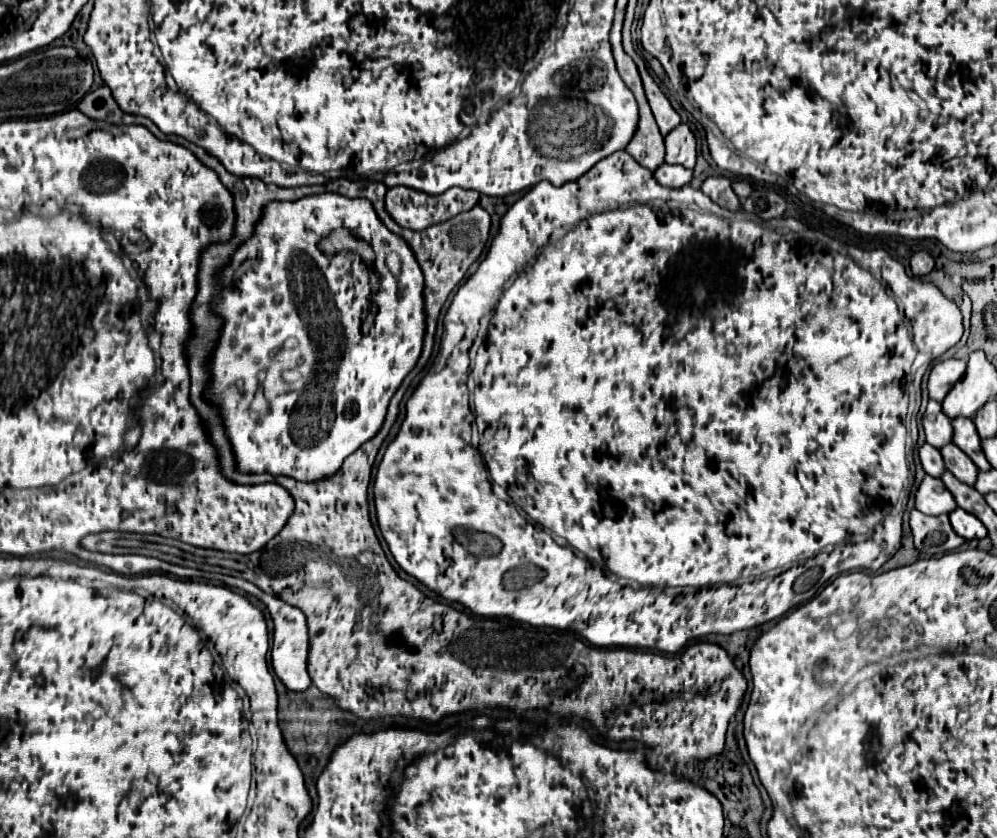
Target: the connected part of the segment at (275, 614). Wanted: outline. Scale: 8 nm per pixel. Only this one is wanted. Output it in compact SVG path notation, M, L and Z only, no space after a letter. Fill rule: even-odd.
M233 577L233 588L237 588L242 592L257 596L269 610L271 618L273 618L273 648L271 648L271 664L273 670L277 674L277 678L285 684L285 688L289 688L291 692L305 692L311 684L311 678L307 674L307 652L309 652L309 636L307 636L307 622L301 610L297 610L295 606L265 594L253 583L244 580L240 577Z

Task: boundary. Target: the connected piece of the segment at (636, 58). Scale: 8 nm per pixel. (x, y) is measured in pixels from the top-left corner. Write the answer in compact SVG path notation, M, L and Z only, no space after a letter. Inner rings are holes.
M623 42L623 48L625 48L625 52L633 58L633 62L635 62L637 68L639 68L639 74L641 74L641 80L643 80L643 88L645 88L645 96L647 96L647 102L649 102L649 106L651 106L651 110L653 110L653 116L655 116L655 122L657 122L661 134L663 134L663 136L669 134L669 132L681 122L679 114L673 110L673 106L671 106L669 100L665 98L665 94L659 90L659 86L655 84L655 80L653 80L651 74L647 72L643 58L633 50L631 42Z

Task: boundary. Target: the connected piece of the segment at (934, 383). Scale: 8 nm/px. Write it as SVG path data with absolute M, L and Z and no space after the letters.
M943 360L937 362L929 374L929 396L935 402L943 402L945 394L953 388L953 384L965 374L967 362L965 360Z

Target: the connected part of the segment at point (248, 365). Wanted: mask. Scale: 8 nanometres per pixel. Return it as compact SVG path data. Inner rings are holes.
M325 192L325 194L319 194L319 196L307 196L305 200L297 200L297 202L271 202L265 208L263 218L257 222L255 234L233 254L229 270L225 270L225 274L221 276L221 278L225 278L225 280L221 280L225 284L225 292L221 294L221 298L215 304L215 310L217 310L219 316L223 316L224 324L215 354L213 354L211 364L209 364L209 372L211 372L213 378L211 378L211 384L205 390L205 398L217 402L219 408L221 408L221 416L225 418L227 434L231 438L231 444L233 444L233 450L235 450L237 464L239 464L241 472L245 472L245 474L269 472L271 476L281 476L283 474L283 476L291 476L291 478L301 480L301 482L321 480L325 476L335 474L335 470L341 468L341 462L349 454L353 454L361 444L365 444L369 438L373 438L379 432L379 428L381 428L381 424L385 420L385 412L387 412L387 404L389 404L391 396L395 394L395 390L399 388L403 378L413 370L413 366L415 366L415 362L417 362L417 358L421 354L423 334L425 334L423 272L421 272L417 260L413 258L413 250L405 244L405 240L401 240L399 236L391 234L391 231L385 228L383 224L381 226L379 224L381 224L381 220L377 220L377 214L375 214L373 206L365 198L349 200L345 196L337 196L337 194ZM339 226L345 226L355 236L371 242L371 246L375 250L373 266L363 264L363 262L355 264L355 260L351 258L351 252L339 252L339 254L329 256L329 254L319 250L319 246L317 246L319 240L323 240L331 230L335 230ZM389 252L395 252L401 258L401 272L399 274L393 274L387 268L387 264L385 264L385 258L387 258ZM293 284L303 284L303 290L293 290ZM371 304L375 304L377 310L375 310L375 318L373 318L371 330L365 334L363 332L363 320L369 316Z

